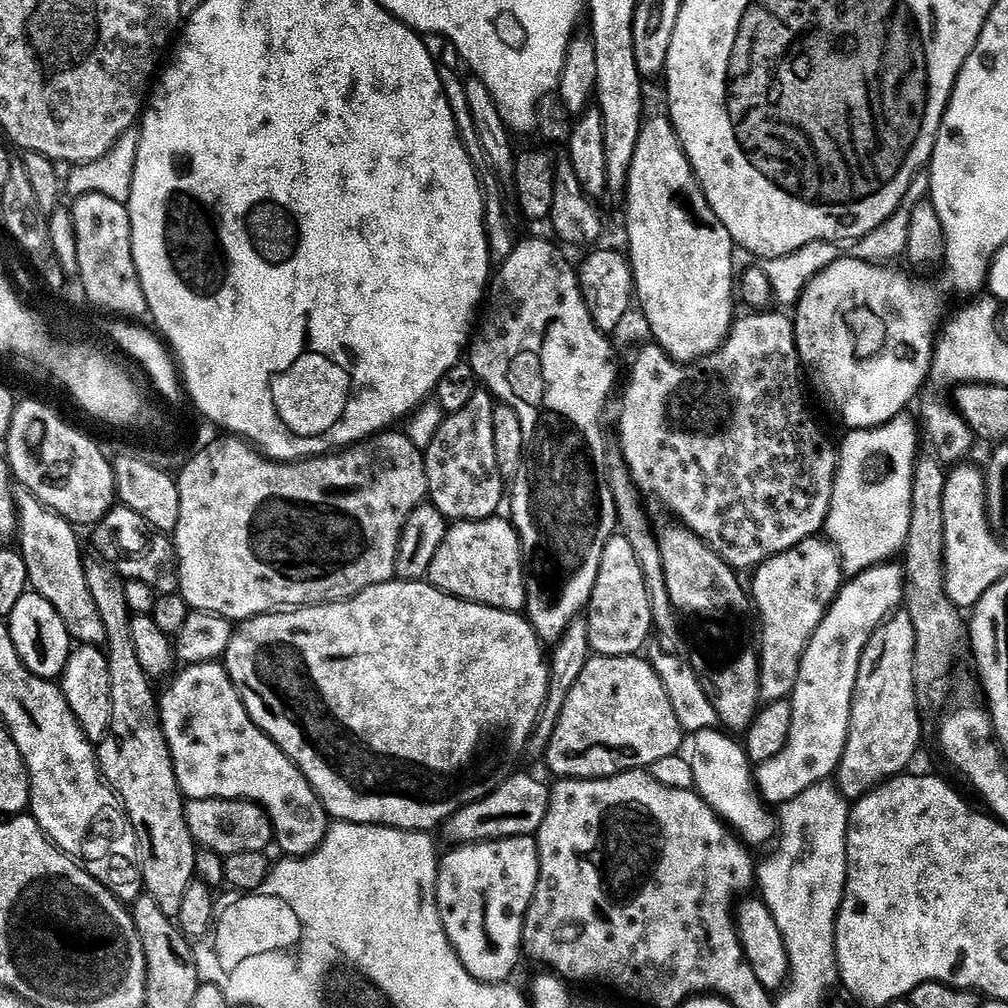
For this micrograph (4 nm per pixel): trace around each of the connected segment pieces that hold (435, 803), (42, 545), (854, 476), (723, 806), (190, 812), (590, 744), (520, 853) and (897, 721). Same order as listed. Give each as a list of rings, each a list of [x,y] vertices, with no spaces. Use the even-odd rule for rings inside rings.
[[[397,578],[386,584],[370,586],[353,600],[344,600],[341,604],[314,604],[306,608],[277,610],[245,620],[233,631],[222,663],[250,718],[296,763],[298,770],[320,796],[333,821],[380,824],[383,828],[431,833],[432,828],[443,826],[457,808],[464,808],[490,795],[513,771],[511,760],[520,760],[525,755],[528,740],[546,702],[550,660],[541,633],[536,633],[531,622],[522,617],[520,612],[507,612],[459,600],[457,596],[446,594],[419,579]]]
[[[17,487],[16,519],[18,521],[18,551],[26,562],[28,583],[31,591],[46,598],[54,606],[73,641],[81,645],[100,646],[105,643],[105,634],[98,607],[87,586],[85,557],[80,557],[80,536],[66,518],[50,510],[30,490]]]
[[[908,415],[896,416],[877,428],[849,431],[844,442],[839,443],[840,465],[824,532],[839,552],[845,573],[864,572],[903,553],[910,530],[916,443],[922,440],[917,417]]]
[[[707,728],[690,740],[690,759],[694,770],[695,791],[720,816],[720,819],[749,846],[768,844],[777,839],[778,820],[765,804],[756,786],[754,765],[743,743],[727,731]],[[732,739],[732,740],[731,740]]]
[[[188,800],[184,805],[186,822],[193,840],[200,848],[222,857],[243,852],[264,852],[274,844],[268,813],[253,800]]]
[[[593,655],[586,662],[549,740],[546,763],[553,777],[597,780],[619,772],[648,770],[654,762],[677,755],[685,747],[686,733],[670,706],[662,678],[647,659],[640,659],[639,655]]]
[[[515,836],[509,840],[482,840],[479,844],[462,844],[453,847],[452,852],[443,853],[438,864],[438,879],[436,882],[436,901],[438,902],[438,914],[442,918],[442,926],[450,938],[450,946],[458,954],[462,966],[474,978],[478,978],[484,984],[502,984],[511,981],[512,971],[519,966],[522,961],[522,945],[524,943],[524,920],[528,916],[528,908],[532,904],[532,899],[538,886],[538,874],[540,873],[540,852],[536,849],[535,836]]]
[[[897,610],[881,625],[869,640],[858,666],[856,693],[850,710],[850,726],[846,738],[846,750],[840,759],[840,767],[834,777],[840,793],[845,800],[855,802],[868,792],[885,784],[887,780],[907,773],[920,748],[920,717],[922,712],[917,707],[914,680],[914,622],[910,622],[907,611]]]

